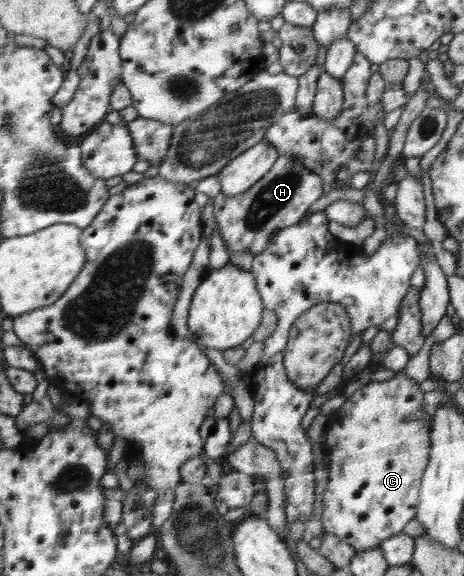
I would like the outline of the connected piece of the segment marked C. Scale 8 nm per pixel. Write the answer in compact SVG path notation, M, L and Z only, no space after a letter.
M404 371L396 372L393 378L381 382L370 382L367 385L356 390L350 398L346 399L343 407L331 413L328 418L326 431L326 449L328 449L328 482L322 498L322 528L323 532L332 534L340 538L343 542L350 544L356 550L366 550L378 548L388 538L395 537L396 534L402 533L402 529L410 520L415 518L419 506L419 490L422 488L424 468L427 468L428 450L431 450L430 440L428 440L428 424L424 420L424 394L420 392L420 386L416 381L408 377Z

